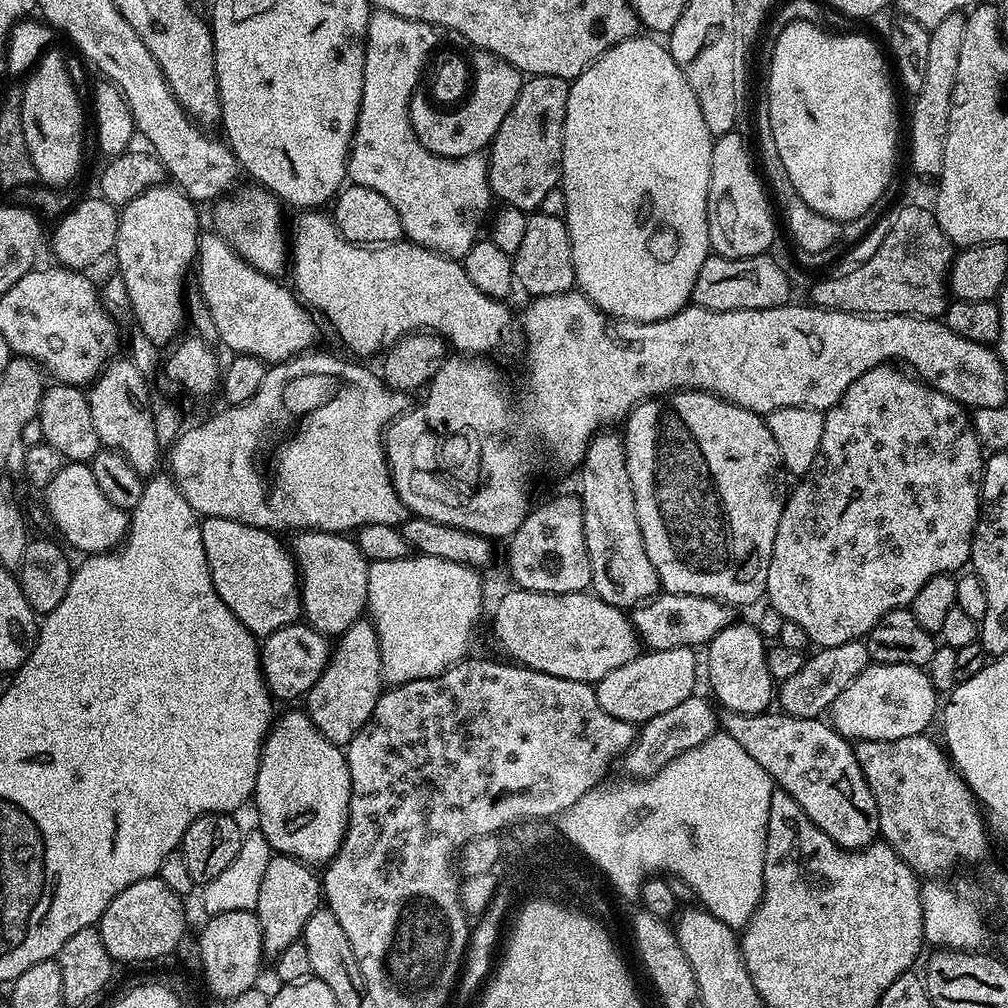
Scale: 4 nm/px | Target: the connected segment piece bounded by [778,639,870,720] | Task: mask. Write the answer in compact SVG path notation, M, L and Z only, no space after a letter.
M863 639L842 642L842 646L820 648L813 656L809 655L805 659L800 670L795 671L790 678L779 681L779 707L790 716L801 716L811 720L823 717L831 709L838 694L846 689L846 686L850 686L869 663L868 645Z

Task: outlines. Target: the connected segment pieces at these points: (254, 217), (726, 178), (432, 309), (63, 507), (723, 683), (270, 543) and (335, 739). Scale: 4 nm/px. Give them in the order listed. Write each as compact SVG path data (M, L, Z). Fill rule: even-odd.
M251 186L221 197L214 205L212 216L213 229L244 261L250 262L255 269L271 276L285 271L288 264L288 238L286 228L282 226L281 203L267 189Z
M733 130L715 137L708 191L708 243L711 251L735 260L767 253L771 249L768 247L776 240L776 224L778 228L777 217L776 220L772 217L773 205L765 181L757 165L756 168L752 165L748 144L738 133Z
M304 210L299 213L300 216L293 222L292 228L290 224L290 272L292 270L291 283L294 285L294 292L297 297L305 305L310 306L313 313L322 315L328 319L330 327L336 331L336 336L353 352L351 355L356 358L364 358L360 356L376 356L392 347L408 335L409 332L418 332L421 330L431 330L438 336L444 337L449 345L452 344L457 353L460 354L492 354L495 348L500 348L504 344L504 339L508 336L512 324L514 328L514 316L512 320L512 312L507 308L507 303L494 299L492 296L482 294L482 290L478 290L478 286L474 286L474 282L470 282L470 278L466 274L463 263L459 259L451 256L442 256L439 252L431 252L430 249L424 248L420 244L411 242L397 242L387 245L386 250L381 250L376 246L365 246L362 244L351 244L344 235L336 228L335 219L331 215L328 216L324 210Z
M68 462L58 472L54 482L43 489L42 496L48 503L48 516L64 535L63 543L69 549L77 548L83 554L105 554L120 547L127 537L130 516L125 509L114 506L94 478L92 465L88 462Z
M733 622L726 626L706 645L708 651L708 684L712 692L729 712L758 714L769 711L774 700L774 681L768 669L766 637L756 629L755 623Z
M205 517L200 525L200 545L206 552L208 568L220 600L252 634L263 638L283 626L297 623L303 611L300 600L299 569L293 553L269 529L226 518Z
M362 618L350 630L346 630L335 641L328 666L322 678L314 682L314 686L306 693L306 711L312 717L316 729L337 746L346 746L368 724L368 719L374 714L376 703L382 691L384 680L384 655L380 653L380 635L376 632L375 623Z

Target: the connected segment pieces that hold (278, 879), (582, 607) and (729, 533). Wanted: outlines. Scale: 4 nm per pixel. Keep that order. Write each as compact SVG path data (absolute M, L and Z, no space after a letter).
M276 854L273 860L263 865L260 874L258 902L254 909L260 919L260 929L264 931L265 957L275 958L294 941L301 939L306 922L322 904L322 880L311 867L294 856Z
M513 587L512 592L508 592L496 604L496 613L492 616L492 632L496 635L496 640L500 643L500 648L505 652L509 661L515 662L525 668L532 668L535 672L545 672L551 676L558 678L566 678L574 682L582 682L583 684L596 685L602 678L606 678L606 674L610 674L610 670L618 670L618 666L626 666L626 662L630 662L634 657L641 655L642 641L636 635L636 627L632 625L629 613L622 608L616 608L613 604L607 604L601 596L597 596L591 590L583 592L535 592L534 590L526 590L525 588Z
M673 390L663 396L653 396L636 405L626 417L626 423L623 425L622 435L624 437L624 449L626 450L626 466L630 470L630 486L634 486L634 506L638 514L638 526L642 526L642 540L646 546L646 552L650 554L650 562L654 562L654 568L660 579L660 587L666 592L677 592L678 594L694 594L695 596L714 596L718 600L731 602L733 605L752 604L756 599L765 595L768 586L768 567L770 566L770 558L774 550L774 534L778 534L778 522L782 518L782 510L786 499L786 487L784 488L784 476L786 477L786 469L784 460L780 457L780 448L774 442L774 434L770 434L768 429L768 421L759 412L751 412L742 406L732 404L728 400L715 396L712 392L703 390Z

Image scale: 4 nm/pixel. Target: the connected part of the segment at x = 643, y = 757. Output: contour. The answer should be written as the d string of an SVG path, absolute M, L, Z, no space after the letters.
M693 694L690 698L674 706L673 710L666 710L657 718L652 718L641 725L637 731L635 742L631 745L622 760L622 765L640 778L647 778L653 773L665 768L678 754L693 749L702 741L715 735L718 728L718 712L700 694Z

